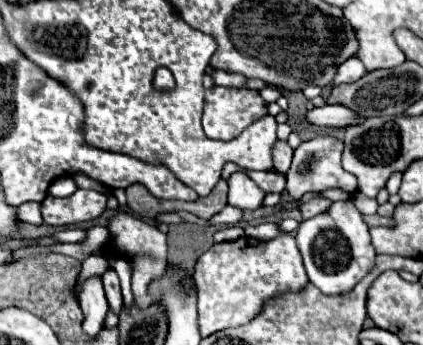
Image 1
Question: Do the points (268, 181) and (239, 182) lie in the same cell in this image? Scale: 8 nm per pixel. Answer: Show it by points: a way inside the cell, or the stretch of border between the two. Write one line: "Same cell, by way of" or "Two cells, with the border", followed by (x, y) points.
Two cells, with the border (246, 171), (246, 173), (259, 185), (259, 188), (261, 190), (264, 190), (266, 193)

